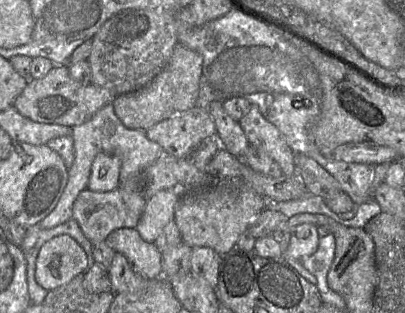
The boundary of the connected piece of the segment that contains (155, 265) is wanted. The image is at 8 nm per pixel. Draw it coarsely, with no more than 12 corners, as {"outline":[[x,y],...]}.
{"outline":[[136,228],[114,230],[105,241],[137,274],[162,276],[162,252]]}

